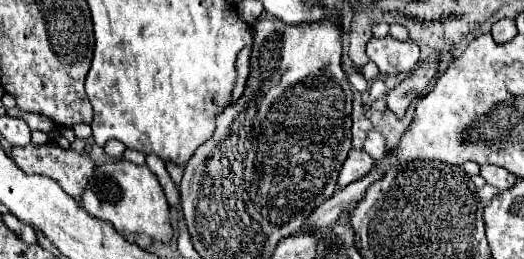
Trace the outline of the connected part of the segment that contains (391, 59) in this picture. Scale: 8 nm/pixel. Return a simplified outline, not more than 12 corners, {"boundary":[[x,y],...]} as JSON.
{"boundary":[[393,36],[371,38],[367,56],[383,76],[409,74],[419,46]]}

